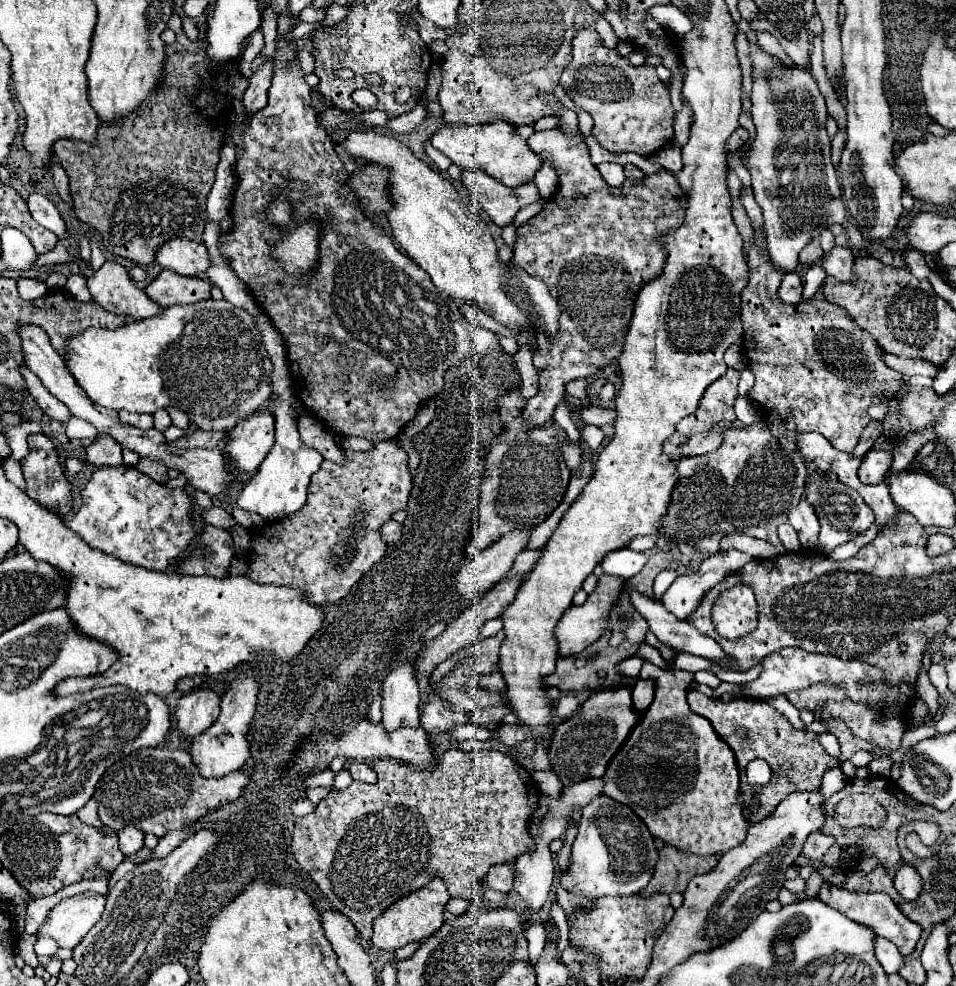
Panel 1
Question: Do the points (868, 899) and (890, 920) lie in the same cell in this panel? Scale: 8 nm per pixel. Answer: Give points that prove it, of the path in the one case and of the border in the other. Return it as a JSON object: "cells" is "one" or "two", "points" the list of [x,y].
{"cells":"one","points":[[870,920]]}

